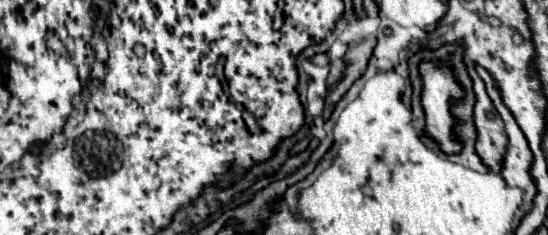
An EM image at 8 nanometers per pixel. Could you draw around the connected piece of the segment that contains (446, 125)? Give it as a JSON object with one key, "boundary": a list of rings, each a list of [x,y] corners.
{"boundary":[[[429,62],[421,64],[423,74],[423,108],[425,108],[425,120],[427,128],[425,134],[431,136],[441,144],[441,150],[447,154],[459,152],[461,144],[455,142],[453,136],[453,116],[449,112],[449,98],[461,98],[463,90],[453,78],[453,72],[449,68],[437,68]]]}

